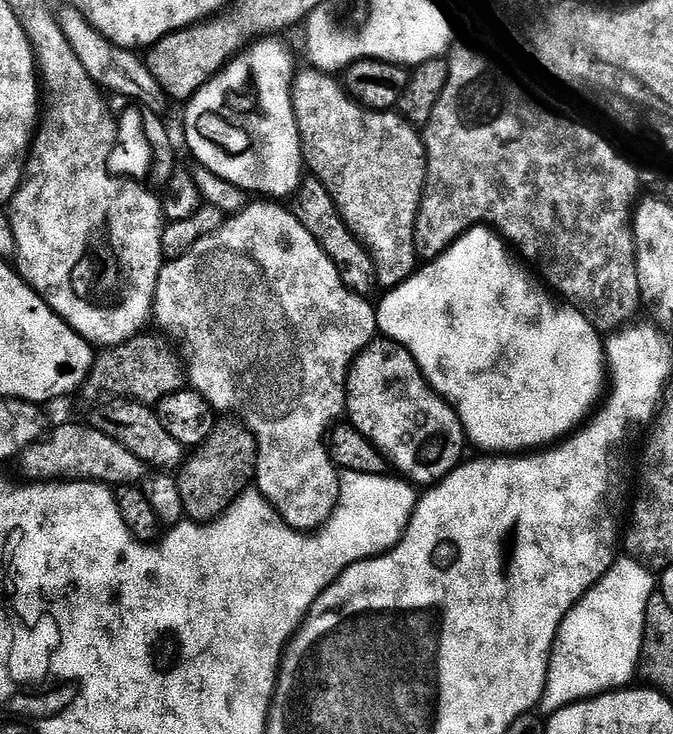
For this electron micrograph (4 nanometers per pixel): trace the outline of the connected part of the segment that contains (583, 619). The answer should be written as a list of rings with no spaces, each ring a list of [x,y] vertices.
[[[613,563],[608,573],[566,614],[572,630],[570,640],[570,672],[582,680],[584,688],[594,696],[613,690],[624,690],[638,672],[640,644],[644,641],[644,615],[653,599],[653,573],[643,564]]]

